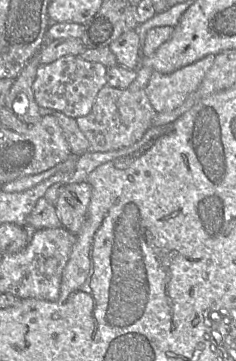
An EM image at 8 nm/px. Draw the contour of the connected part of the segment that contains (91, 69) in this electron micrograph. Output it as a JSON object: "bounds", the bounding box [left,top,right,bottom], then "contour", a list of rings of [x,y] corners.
{"bounds":[32,55,107,118],"contour":[[[66,55],[56,61],[40,65],[32,85],[36,103],[42,108],[52,108],[65,115],[78,118],[87,115],[99,90],[107,84],[107,68],[96,62],[85,61],[80,55]]]}

